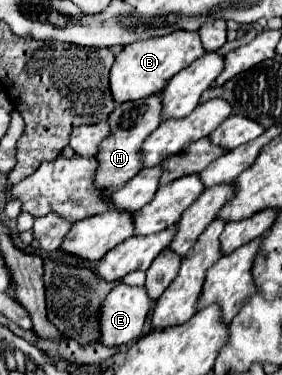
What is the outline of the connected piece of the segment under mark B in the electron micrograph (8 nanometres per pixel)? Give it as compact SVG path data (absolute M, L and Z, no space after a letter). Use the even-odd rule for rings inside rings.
M176 30L176 34L128 44L116 56L114 66L110 70L110 92L112 92L114 102L118 102L118 104L134 102L134 100L144 100L148 96L160 94L160 90L166 86L166 82L174 74L178 74L182 68L192 64L202 54L204 54L204 48L200 46L198 32Z

